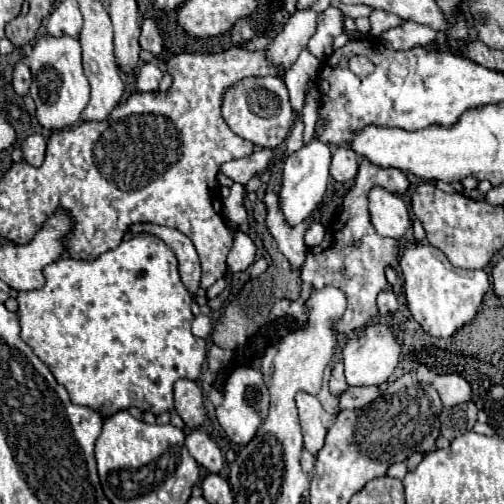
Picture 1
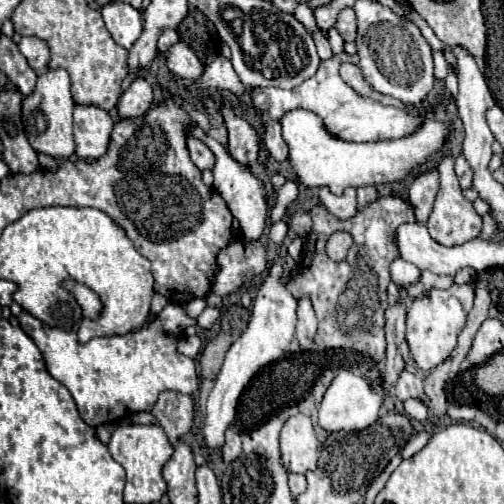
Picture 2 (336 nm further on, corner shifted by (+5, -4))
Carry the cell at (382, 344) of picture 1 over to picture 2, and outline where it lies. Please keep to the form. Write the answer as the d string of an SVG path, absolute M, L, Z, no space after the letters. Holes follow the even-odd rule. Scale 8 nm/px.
M340 371L332 385L328 387L328 391L324 393L324 399L318 407L318 425L326 431L326 433L338 433L338 431L362 431L366 427L370 427L378 415L380 415L380 405L382 405L382 395L378 391L374 391L368 383L368 377L364 375L356 375L352 371Z

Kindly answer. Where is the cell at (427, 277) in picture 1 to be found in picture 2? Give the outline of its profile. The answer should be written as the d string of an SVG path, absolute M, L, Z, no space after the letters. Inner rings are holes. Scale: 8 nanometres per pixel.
M452 285L450 289L434 289L428 297L416 299L408 309L408 323L406 323L406 341L410 345L412 359L424 371L432 371L444 359L450 357L452 349L456 347L458 333L466 325L466 317L474 305L474 287L472 285Z

